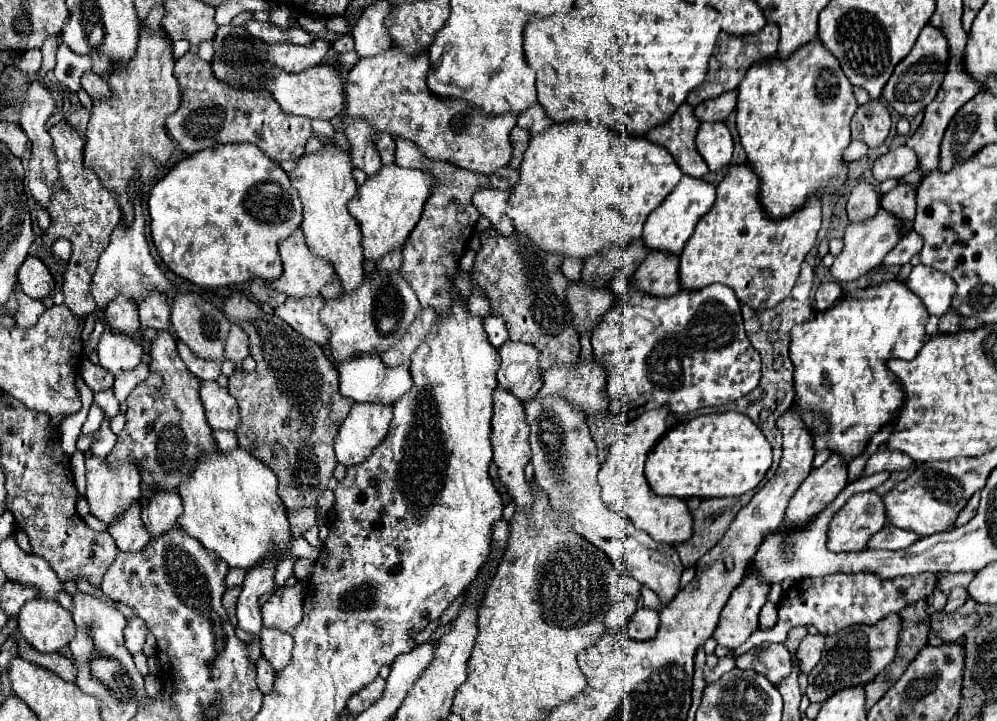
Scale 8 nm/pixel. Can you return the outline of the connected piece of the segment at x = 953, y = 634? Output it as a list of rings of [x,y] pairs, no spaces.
[[[971,597],[955,613],[931,613],[931,629],[937,629],[943,641],[963,639],[975,625],[979,625],[979,613]]]

